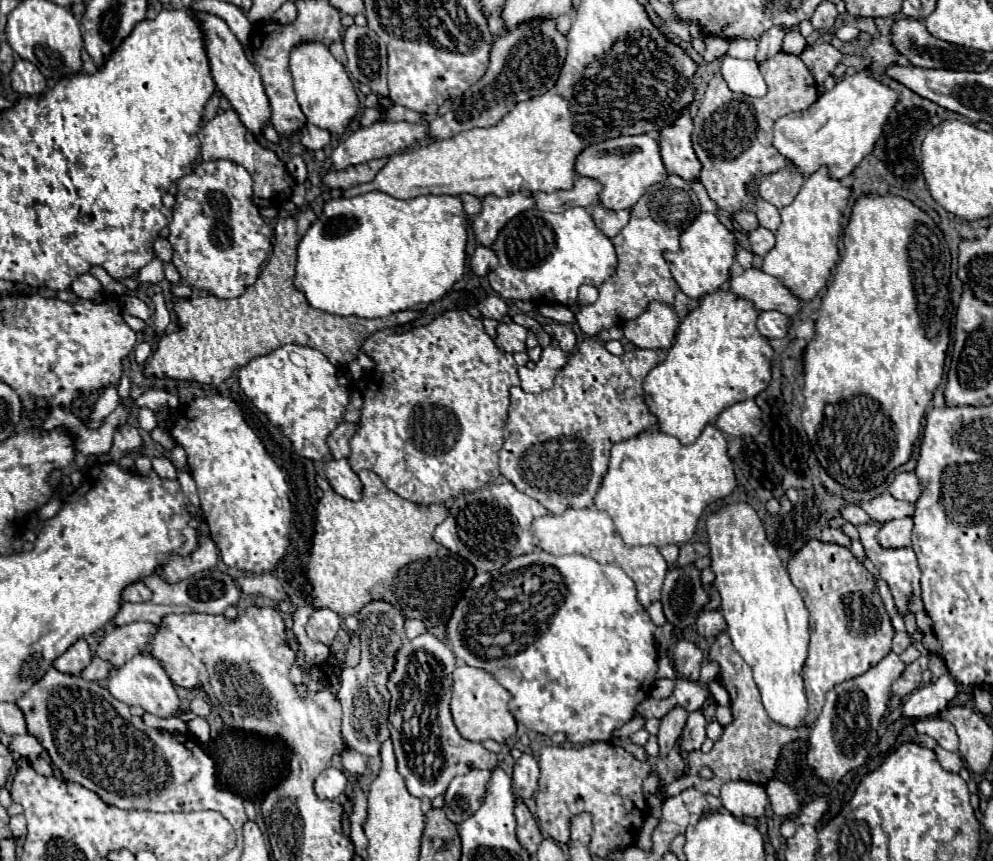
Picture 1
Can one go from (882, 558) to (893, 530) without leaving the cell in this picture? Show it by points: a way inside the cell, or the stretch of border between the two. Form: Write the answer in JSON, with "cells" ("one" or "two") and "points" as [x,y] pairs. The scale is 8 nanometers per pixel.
{"cells":"two","points":[[885,524],[882,527],[882,529],[880,529],[879,532],[880,545],[883,545],[885,548],[900,548],[911,546]]}

